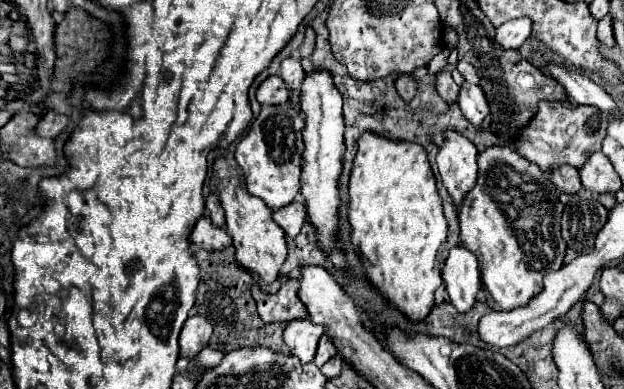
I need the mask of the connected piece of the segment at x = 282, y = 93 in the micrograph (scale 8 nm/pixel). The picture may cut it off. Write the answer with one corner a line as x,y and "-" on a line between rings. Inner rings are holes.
269,76
259,88
257,88
257,100
259,104
283,104
291,96
291,90
279,76

